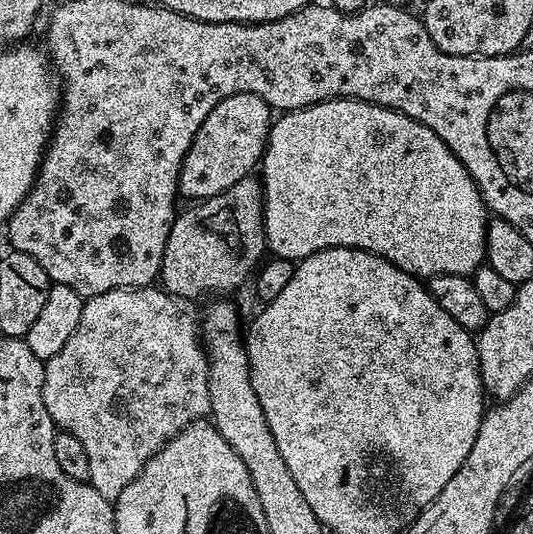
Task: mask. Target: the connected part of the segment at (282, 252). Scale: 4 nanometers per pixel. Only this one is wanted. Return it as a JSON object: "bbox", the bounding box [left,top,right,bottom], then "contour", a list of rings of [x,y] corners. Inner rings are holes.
{"bbox":[260,98,488,280],"contour":[[[333,98],[327,102],[318,102],[315,106],[306,106],[303,110],[287,110],[273,119],[270,135],[266,141],[266,150],[262,153],[260,179],[263,192],[263,220],[265,222],[266,245],[275,258],[287,258],[295,264],[303,258],[312,256],[324,248],[356,248],[372,252],[400,268],[415,278],[429,280],[441,274],[473,275],[479,266],[486,262],[486,228],[488,211],[486,202],[472,180],[464,164],[451,152],[448,144],[424,124],[412,120],[412,116],[402,114],[392,108],[377,106],[371,102],[362,102],[359,98]]]}

